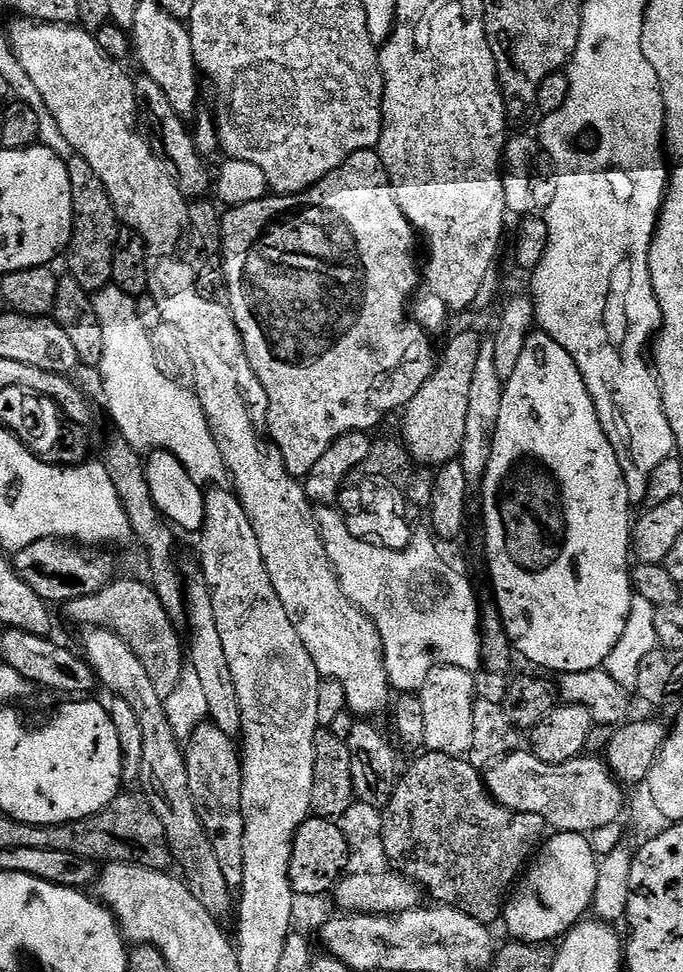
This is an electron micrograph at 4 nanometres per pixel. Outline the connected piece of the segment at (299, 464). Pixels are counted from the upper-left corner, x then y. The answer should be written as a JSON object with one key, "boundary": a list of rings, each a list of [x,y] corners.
{"boundary":[[[375,151],[355,152],[341,168],[335,168],[324,180],[320,180],[314,187],[308,188],[305,192],[293,192],[291,194],[268,194],[263,199],[252,201],[249,204],[229,207],[223,213],[223,239],[222,239],[222,276],[228,279],[228,300],[232,311],[232,320],[236,325],[239,343],[244,343],[244,352],[248,355],[248,364],[252,367],[254,375],[260,379],[260,384],[264,387],[264,392],[268,395],[268,428],[272,431],[271,439],[277,448],[280,449],[284,466],[288,473],[297,478],[305,478],[314,470],[318,460],[326,454],[326,450],[330,450],[336,440],[342,438],[348,432],[368,432],[376,428],[391,412],[399,413],[414,398],[414,394],[418,394],[418,390],[422,390],[422,386],[426,382],[426,378],[430,378],[434,367],[434,356],[432,360],[432,344],[429,333],[420,327],[410,315],[410,301],[413,299],[414,293],[421,286],[422,272],[418,267],[416,269],[416,240],[418,241],[418,233],[412,227],[406,214],[402,214],[402,206],[398,206],[398,198],[392,189],[392,183],[388,181],[388,171],[384,168],[384,163],[380,161],[379,155]]]}

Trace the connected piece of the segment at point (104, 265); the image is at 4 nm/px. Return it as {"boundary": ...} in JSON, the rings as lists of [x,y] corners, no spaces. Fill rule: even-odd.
{"boundary":[[[76,154],[67,161],[67,165],[76,220],[72,224],[72,239],[66,257],[72,267],[69,269],[73,278],[82,285],[85,292],[95,294],[113,283],[114,246],[118,242],[122,221],[106,186],[87,161]]]}

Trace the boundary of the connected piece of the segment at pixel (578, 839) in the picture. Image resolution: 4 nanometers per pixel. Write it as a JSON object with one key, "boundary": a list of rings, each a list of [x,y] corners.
{"boundary":[[[556,832],[545,839],[530,867],[523,873],[518,887],[511,893],[504,912],[504,924],[513,941],[526,944],[547,945],[548,940],[559,941],[585,919],[584,911],[591,909],[595,887],[598,886],[598,857],[589,837],[582,832]]]}

